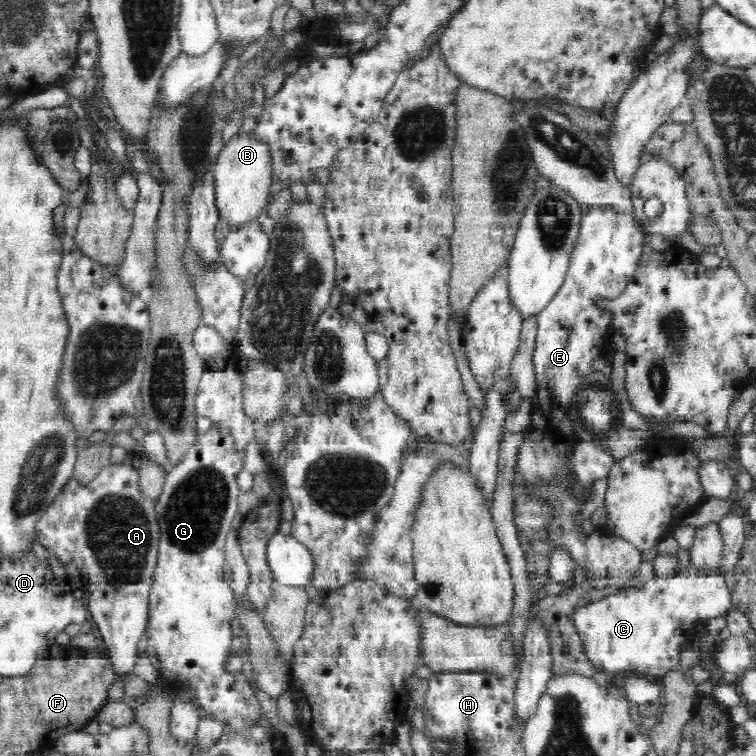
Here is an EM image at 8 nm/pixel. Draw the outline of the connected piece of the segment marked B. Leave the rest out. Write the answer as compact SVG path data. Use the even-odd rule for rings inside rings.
M255 129L246 133L234 135L224 148L220 151L216 166L213 170L213 180L215 182L215 200L218 206L219 216L230 224L230 228L238 227L242 222L256 219L265 205L270 200L270 186L274 173L274 162L272 151L267 140L262 140Z

